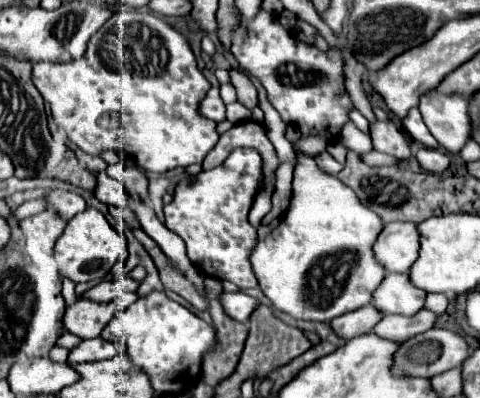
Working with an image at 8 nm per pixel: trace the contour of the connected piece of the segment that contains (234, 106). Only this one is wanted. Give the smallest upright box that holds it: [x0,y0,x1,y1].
[226,102,250,124]

